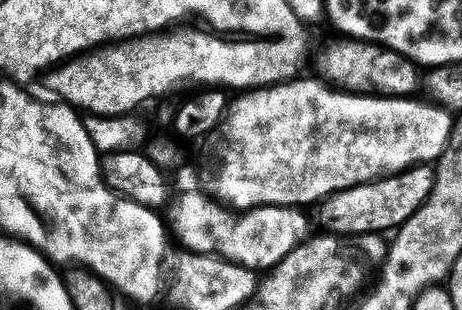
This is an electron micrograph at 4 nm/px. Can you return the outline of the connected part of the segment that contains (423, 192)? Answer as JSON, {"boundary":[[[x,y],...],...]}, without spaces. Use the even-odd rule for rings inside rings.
{"boundary":[[[425,164],[391,178],[382,178],[379,182],[368,182],[364,186],[355,186],[353,190],[343,190],[319,203],[320,222],[328,229],[325,231],[329,235],[343,236],[348,240],[352,240],[355,234],[384,234],[387,230],[395,231],[416,215],[432,193],[435,183],[435,169]]]}

